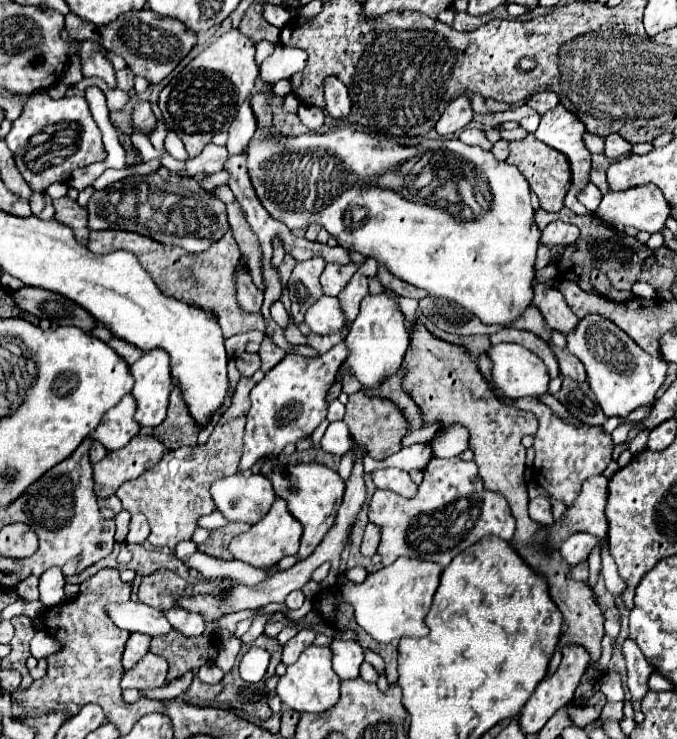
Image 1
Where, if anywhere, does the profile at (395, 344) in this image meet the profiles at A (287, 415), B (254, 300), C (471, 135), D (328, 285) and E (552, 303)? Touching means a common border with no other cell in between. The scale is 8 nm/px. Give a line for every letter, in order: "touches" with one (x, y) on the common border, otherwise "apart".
A: touches (349, 352)
B: apart
C: apart
D: apart
E: apart

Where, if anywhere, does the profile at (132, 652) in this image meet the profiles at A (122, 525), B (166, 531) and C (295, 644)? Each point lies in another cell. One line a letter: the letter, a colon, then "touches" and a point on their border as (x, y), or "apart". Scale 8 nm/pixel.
A: apart
B: apart
C: apart

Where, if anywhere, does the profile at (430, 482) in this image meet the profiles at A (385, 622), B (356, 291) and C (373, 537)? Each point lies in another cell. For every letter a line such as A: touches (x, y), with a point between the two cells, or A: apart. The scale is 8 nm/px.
A: touches (414, 558)
B: apart
C: touches (379, 532)

